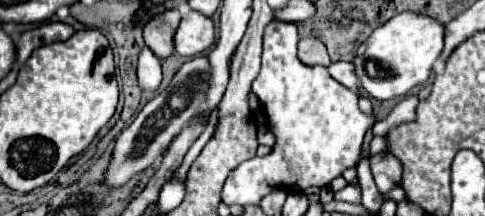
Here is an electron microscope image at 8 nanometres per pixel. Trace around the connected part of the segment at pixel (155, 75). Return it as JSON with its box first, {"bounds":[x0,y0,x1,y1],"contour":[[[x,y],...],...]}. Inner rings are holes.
{"bounds":[137,48,161,90],"contour":[[[143,48],[139,54],[137,76],[141,90],[157,90],[161,84],[161,64],[149,48]]]}

